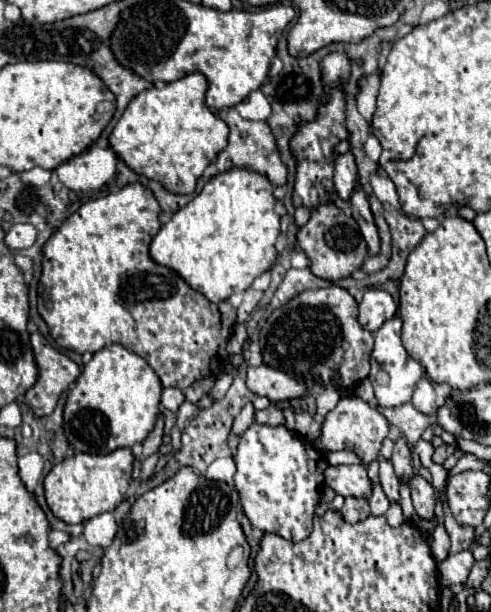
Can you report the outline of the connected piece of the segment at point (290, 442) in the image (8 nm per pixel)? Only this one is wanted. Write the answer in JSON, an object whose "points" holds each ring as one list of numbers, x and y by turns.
{"points":[[252,423,242,435,238,443,238,451,234,455,236,461,236,475,234,475,234,487,240,493,240,503,254,527,260,531,276,533,290,541,302,541,312,531,312,517,314,509,318,505,318,489,324,483,324,469,326,469,326,455,320,453,312,443,298,439,294,433,290,433,284,425,270,427,270,425,258,425]]}

